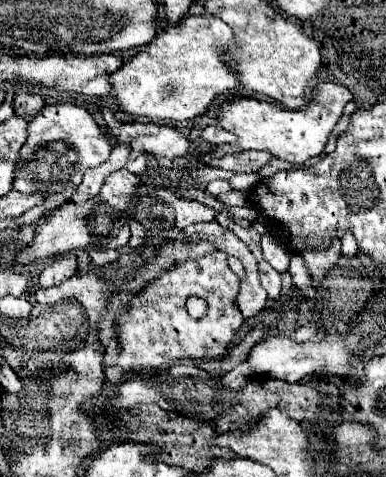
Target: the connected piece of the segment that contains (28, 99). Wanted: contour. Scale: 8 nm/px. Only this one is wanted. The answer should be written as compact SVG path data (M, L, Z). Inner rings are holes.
M19 92L19 94L15 94L15 104L13 106L15 106L15 114L33 118L45 106L45 98L41 94Z

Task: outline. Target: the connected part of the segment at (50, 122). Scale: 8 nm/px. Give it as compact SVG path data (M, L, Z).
M75 104L45 106L29 124L29 136L21 148L19 166L15 166L13 188L17 192L63 192L79 186L83 172L91 166L107 162L117 140L101 130L93 116Z

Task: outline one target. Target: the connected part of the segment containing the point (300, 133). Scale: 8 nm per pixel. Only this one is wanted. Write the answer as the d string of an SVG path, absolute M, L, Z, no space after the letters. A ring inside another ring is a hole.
M319 84L315 88L315 98L309 100L305 110L285 110L279 106L273 106L271 102L261 102L255 98L239 98L225 102L219 112L219 124L235 132L239 142L229 146L217 146L211 154L229 154L229 152L239 152L239 150L267 150L275 158L289 160L293 164L303 164L309 158L319 156L325 150L329 132L337 124L337 120L343 114L343 108L347 102L351 102L353 96L351 92L341 86L341 84Z

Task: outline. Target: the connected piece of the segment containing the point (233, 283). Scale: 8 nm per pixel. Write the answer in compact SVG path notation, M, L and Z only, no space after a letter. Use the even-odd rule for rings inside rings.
M219 252L197 260L185 260L173 264L159 278L151 280L117 318L117 342L119 354L117 364L105 366L105 380L109 384L121 384L129 372L159 370L179 360L207 362L223 358L229 350L229 342L243 324L243 314L237 306L239 280L229 266L219 268ZM199 296L207 300L209 312L201 320L189 318L185 312L185 300Z

